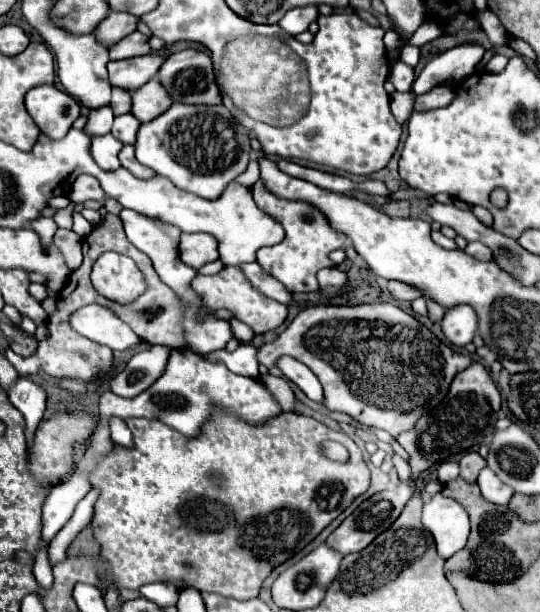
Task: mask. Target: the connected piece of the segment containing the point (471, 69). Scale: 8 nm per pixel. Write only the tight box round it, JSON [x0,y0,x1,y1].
[413,45,485,95]

